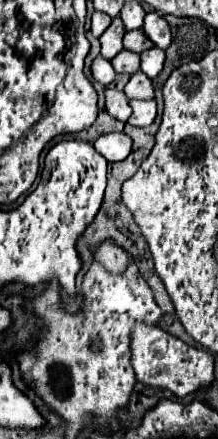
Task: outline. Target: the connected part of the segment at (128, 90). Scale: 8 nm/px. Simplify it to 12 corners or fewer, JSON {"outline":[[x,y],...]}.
{"outline":[[137,71],[125,85],[127,99],[153,99],[153,85]]}

